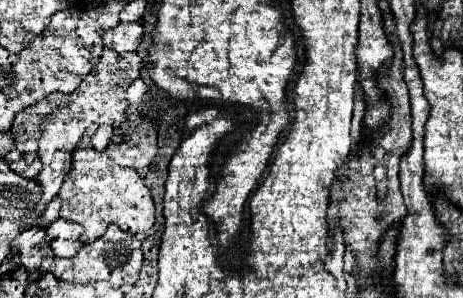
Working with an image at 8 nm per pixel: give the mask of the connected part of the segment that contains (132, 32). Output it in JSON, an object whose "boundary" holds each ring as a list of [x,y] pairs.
{"boundary":[[[137,21],[135,23],[119,23],[117,27],[111,27],[111,29],[103,31],[105,47],[113,49],[117,53],[135,51],[141,37],[143,37],[143,27]]]}

